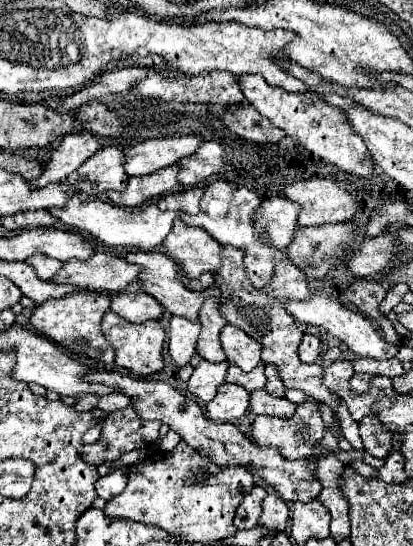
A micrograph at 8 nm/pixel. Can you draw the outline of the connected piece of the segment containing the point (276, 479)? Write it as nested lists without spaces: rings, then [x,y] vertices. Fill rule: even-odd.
[[[89,372],[87,380],[93,384],[105,384],[109,388],[121,390],[131,400],[131,406],[135,408],[137,416],[143,420],[159,420],[167,424],[171,430],[175,430],[181,440],[185,440],[191,448],[197,448],[203,456],[209,456],[209,460],[217,466],[249,466],[255,468],[257,474],[265,480],[265,484],[273,486],[273,490],[285,500],[285,502],[311,502],[321,492],[321,482],[314,475],[311,462],[307,459],[289,461],[282,457],[277,448],[261,447],[251,444],[249,438],[245,438],[233,424],[229,422],[215,422],[207,418],[201,410],[201,406],[185,396],[181,396],[173,386],[165,382],[155,382],[151,378],[131,378],[121,372]]]

